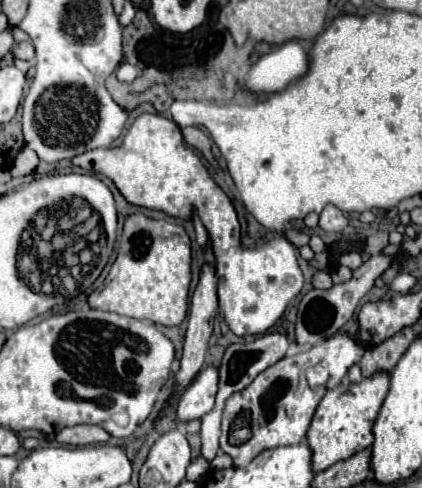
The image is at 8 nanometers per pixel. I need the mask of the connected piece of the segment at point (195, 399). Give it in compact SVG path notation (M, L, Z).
M211 366L201 370L197 380L179 396L177 422L185 424L213 410L215 394L217 394L217 368Z

